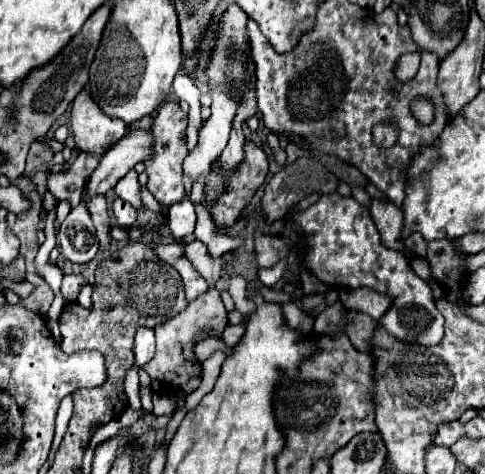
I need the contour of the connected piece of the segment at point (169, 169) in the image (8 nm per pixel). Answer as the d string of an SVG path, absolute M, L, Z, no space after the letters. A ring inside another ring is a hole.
M164 102L154 118L152 124L152 156L148 158L148 162L144 162L146 166L146 174L148 174L148 190L156 196L156 200L162 206L172 206L176 204L182 196L184 196L184 186L182 186L182 162L188 156L188 150L182 142L182 134L188 126L188 116L180 110L178 102Z

